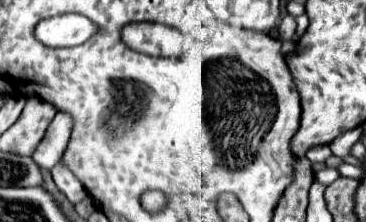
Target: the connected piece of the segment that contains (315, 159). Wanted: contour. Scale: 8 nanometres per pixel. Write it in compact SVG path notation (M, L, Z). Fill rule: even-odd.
M318 145L311 148L306 156L312 164L325 162L332 155L329 145Z

